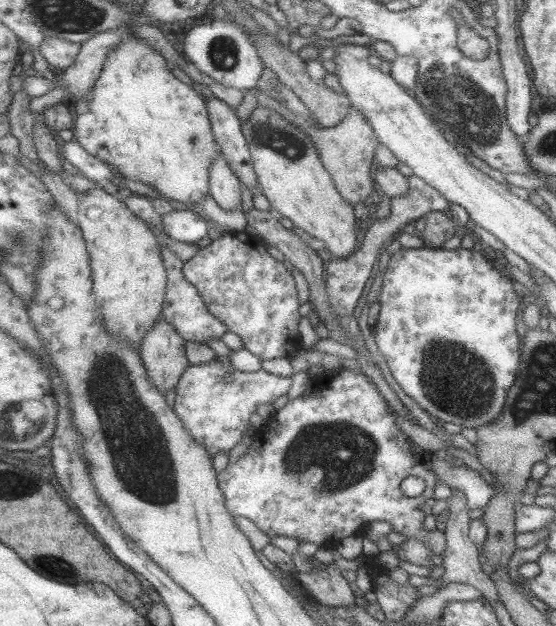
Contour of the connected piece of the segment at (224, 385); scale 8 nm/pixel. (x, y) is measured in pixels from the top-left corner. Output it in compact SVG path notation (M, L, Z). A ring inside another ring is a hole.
M222 359L213 361L202 366L192 365L187 370L177 388L175 407L195 439L207 445L211 457L217 458L221 451L230 453L243 442L251 416L258 412L261 404L273 404L281 396L290 394L294 378L278 376L267 370L243 372L233 363L226 363Z

